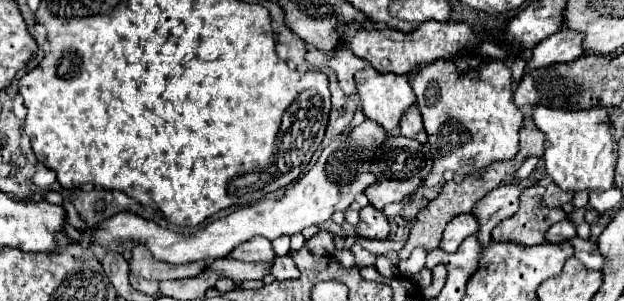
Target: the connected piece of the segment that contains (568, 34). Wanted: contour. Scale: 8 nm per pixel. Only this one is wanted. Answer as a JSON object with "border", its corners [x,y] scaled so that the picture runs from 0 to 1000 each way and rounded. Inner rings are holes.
{"border":[[[904,93],[894,113],[878,120],[853,166],[846,233],[859,233],[869,219],[897,213],[897,206],[917,206],[920,193],[929,193],[936,179],[933,120],[936,120],[933,106],[923,106],[913,93]]]}

